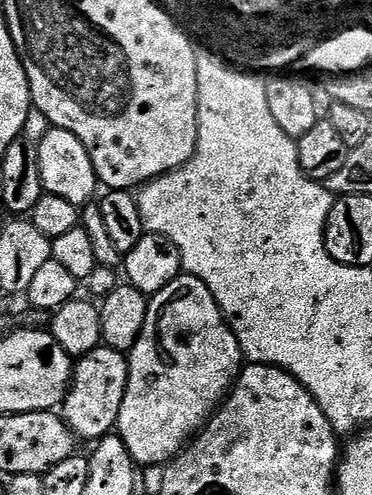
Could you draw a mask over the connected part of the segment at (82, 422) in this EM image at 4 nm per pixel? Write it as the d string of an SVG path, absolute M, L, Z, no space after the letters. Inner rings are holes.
M101 346L75 361L72 383L68 386L68 393L64 395L62 415L77 438L95 442L116 428L127 381L127 355L113 348Z

